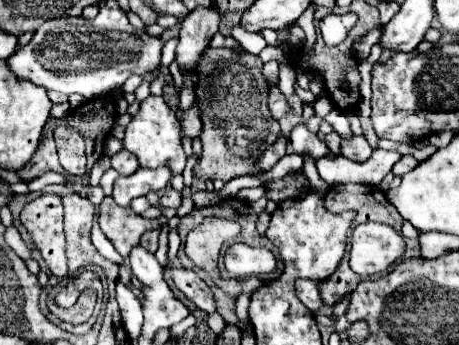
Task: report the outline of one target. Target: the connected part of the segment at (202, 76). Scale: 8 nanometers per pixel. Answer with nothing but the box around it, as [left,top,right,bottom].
[194,47,280,183]

